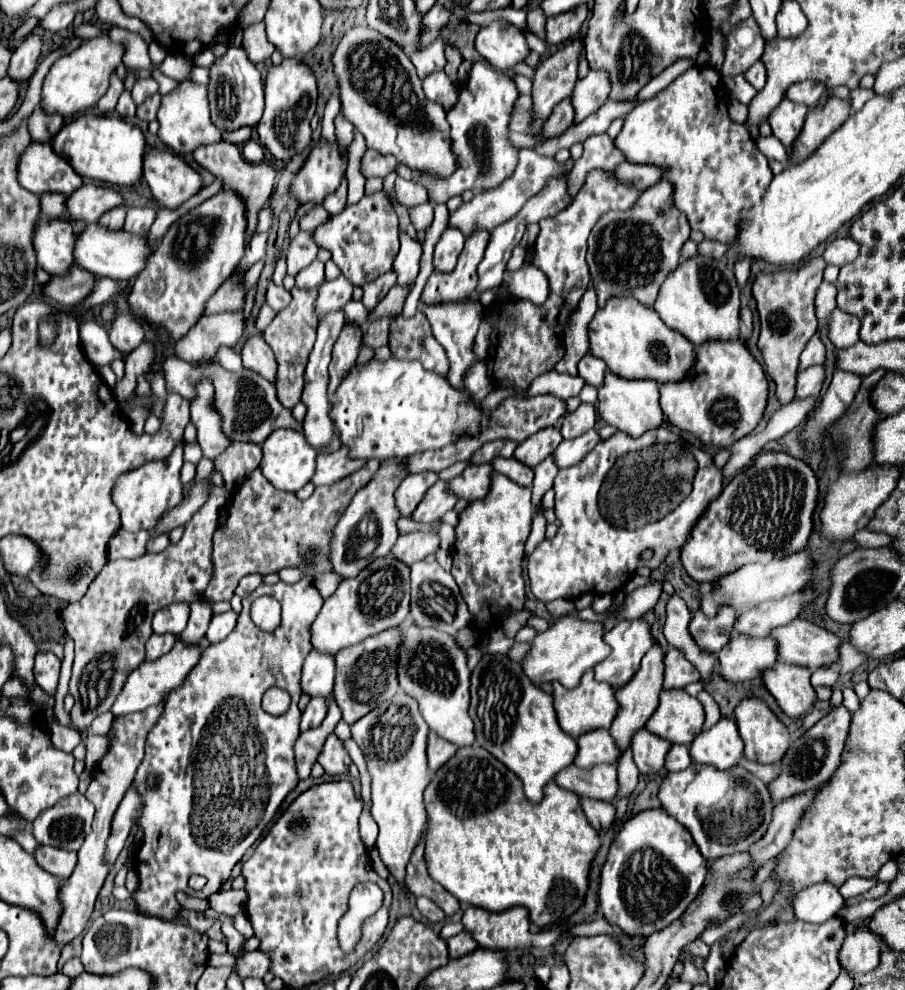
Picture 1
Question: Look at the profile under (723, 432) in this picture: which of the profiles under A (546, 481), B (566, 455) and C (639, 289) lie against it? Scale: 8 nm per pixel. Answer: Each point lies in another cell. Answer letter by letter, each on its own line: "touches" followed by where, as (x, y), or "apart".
A: apart
B: apart
C: apart

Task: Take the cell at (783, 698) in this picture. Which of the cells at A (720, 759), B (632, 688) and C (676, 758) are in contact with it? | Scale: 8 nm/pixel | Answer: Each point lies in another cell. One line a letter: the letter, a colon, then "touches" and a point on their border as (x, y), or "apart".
A: apart
B: apart
C: apart

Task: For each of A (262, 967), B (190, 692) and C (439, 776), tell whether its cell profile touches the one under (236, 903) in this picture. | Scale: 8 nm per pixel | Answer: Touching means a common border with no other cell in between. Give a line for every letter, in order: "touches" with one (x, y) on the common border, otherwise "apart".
A: apart
B: touches (215, 892)
C: apart

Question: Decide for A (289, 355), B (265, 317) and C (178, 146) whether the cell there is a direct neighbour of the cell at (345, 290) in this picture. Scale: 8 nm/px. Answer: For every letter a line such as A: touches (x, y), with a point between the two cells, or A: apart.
A: touches (315, 302)
B: apart
C: apart

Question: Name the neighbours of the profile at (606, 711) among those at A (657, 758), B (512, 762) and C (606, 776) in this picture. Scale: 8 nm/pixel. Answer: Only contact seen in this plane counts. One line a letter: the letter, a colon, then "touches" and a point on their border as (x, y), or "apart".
A: apart
B: touches (557, 720)
C: apart

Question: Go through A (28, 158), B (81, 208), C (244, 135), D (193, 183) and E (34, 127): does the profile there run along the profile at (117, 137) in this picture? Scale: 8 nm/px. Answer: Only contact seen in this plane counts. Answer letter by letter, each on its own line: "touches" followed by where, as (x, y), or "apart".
A: touches (67, 161)
B: touches (98, 183)
C: apart
D: touches (142, 164)
E: touches (57, 131)

